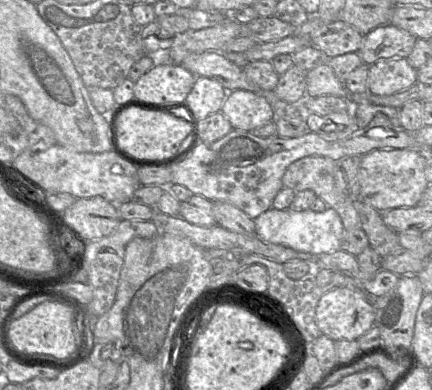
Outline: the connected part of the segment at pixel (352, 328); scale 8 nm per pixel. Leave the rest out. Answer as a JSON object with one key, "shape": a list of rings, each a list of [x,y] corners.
{"shape":[[[334,288],[320,298],[316,323],[320,333],[333,341],[357,340],[374,326],[375,313],[364,291]]]}

